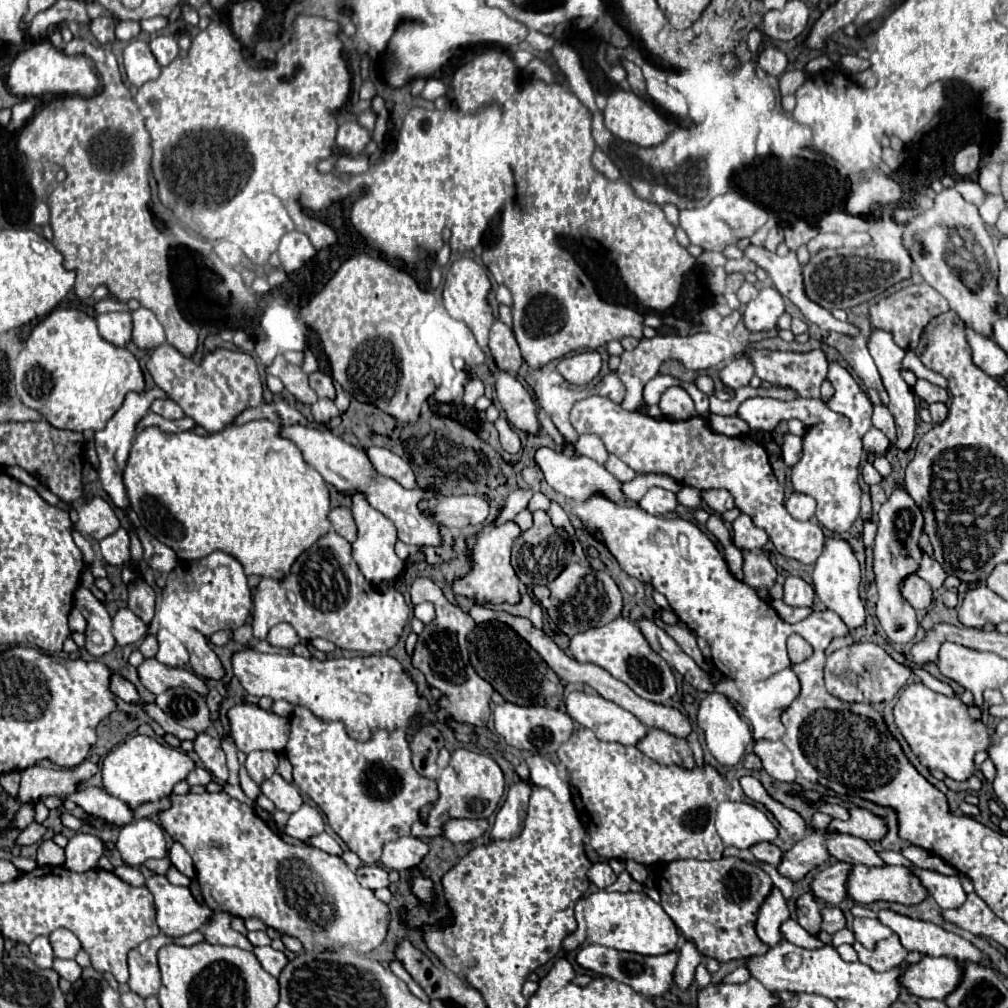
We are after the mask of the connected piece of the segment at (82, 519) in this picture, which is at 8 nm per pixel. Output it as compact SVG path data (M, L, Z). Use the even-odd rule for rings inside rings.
M94 498L86 506L82 506L76 528L88 538L102 540L102 538L114 534L120 528L120 522L118 522L112 506L106 500Z

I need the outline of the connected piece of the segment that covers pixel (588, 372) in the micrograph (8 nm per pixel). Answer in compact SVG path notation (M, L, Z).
M582 352L574 356L566 356L558 362L558 372L566 382L574 386L586 386L592 382L602 366L602 358L598 352Z

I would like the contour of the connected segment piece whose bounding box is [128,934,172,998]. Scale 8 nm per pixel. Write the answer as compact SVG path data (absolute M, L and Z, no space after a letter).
M158 934L154 938L144 940L140 946L136 946L128 952L128 966L130 966L128 986L132 992L140 994L142 998L158 994L160 970L156 964L156 954L162 946L166 946L170 942L172 942L172 938L168 938L166 934Z

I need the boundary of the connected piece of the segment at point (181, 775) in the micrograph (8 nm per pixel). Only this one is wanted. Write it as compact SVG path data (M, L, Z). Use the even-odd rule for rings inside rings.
M132 736L124 744L120 744L116 750L112 750L104 760L102 760L102 780L104 780L104 790L110 796L120 798L122 802L128 804L128 808L136 810L142 804L148 802L158 802L164 796L172 794L172 788L182 782L188 772L194 770L194 762L188 754L182 750L164 746L156 742L154 738L148 736Z

